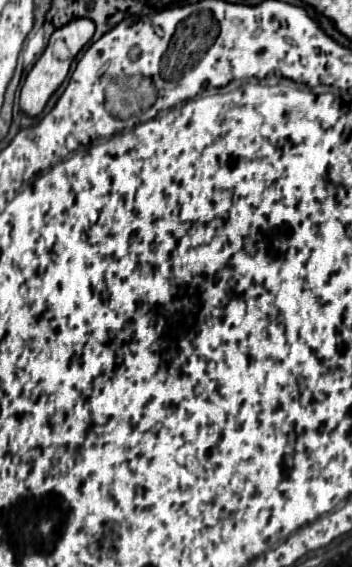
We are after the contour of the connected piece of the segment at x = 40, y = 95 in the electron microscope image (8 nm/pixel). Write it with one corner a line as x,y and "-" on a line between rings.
47,46
47,50
41,54
41,58
25,78
25,84
21,88
21,110
31,118
41,116
47,100
63,84
67,74
69,60
59,62
57,58
53,58
51,48

